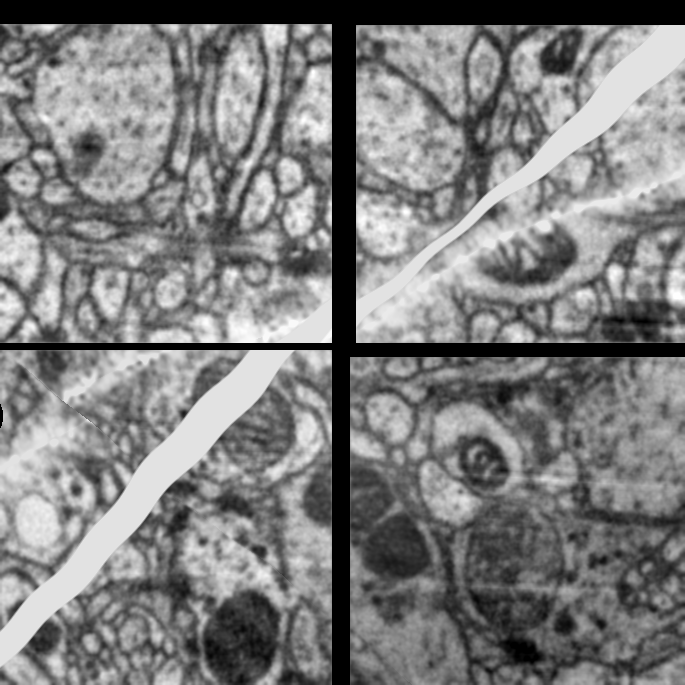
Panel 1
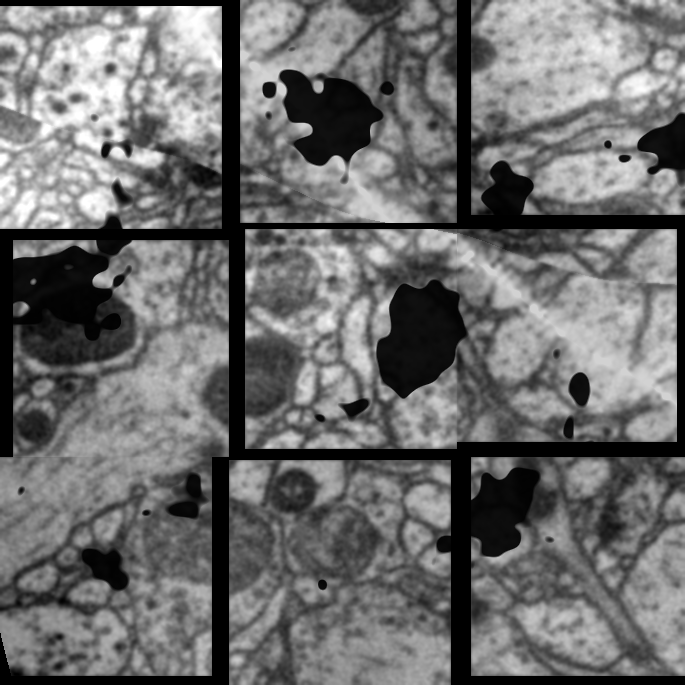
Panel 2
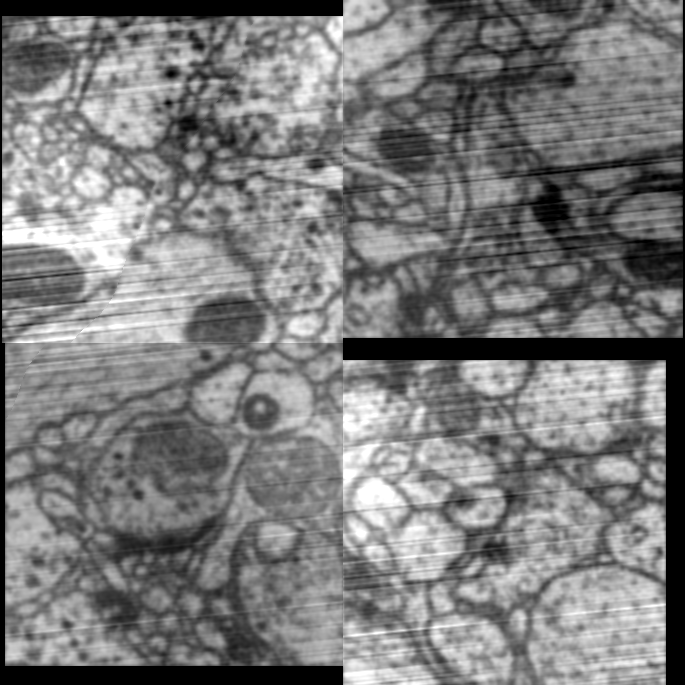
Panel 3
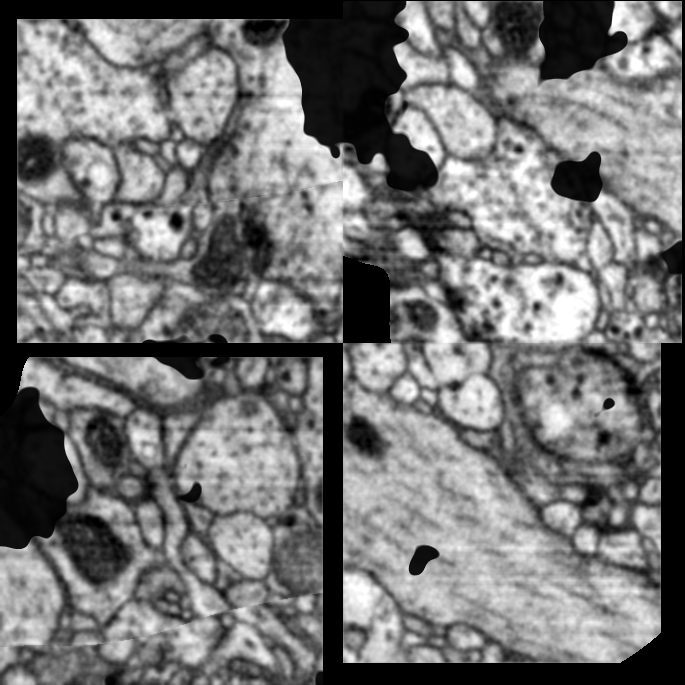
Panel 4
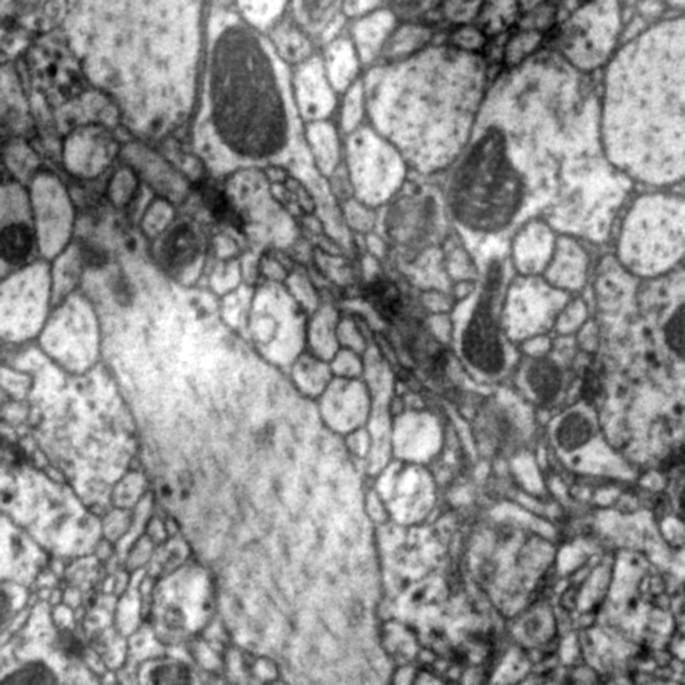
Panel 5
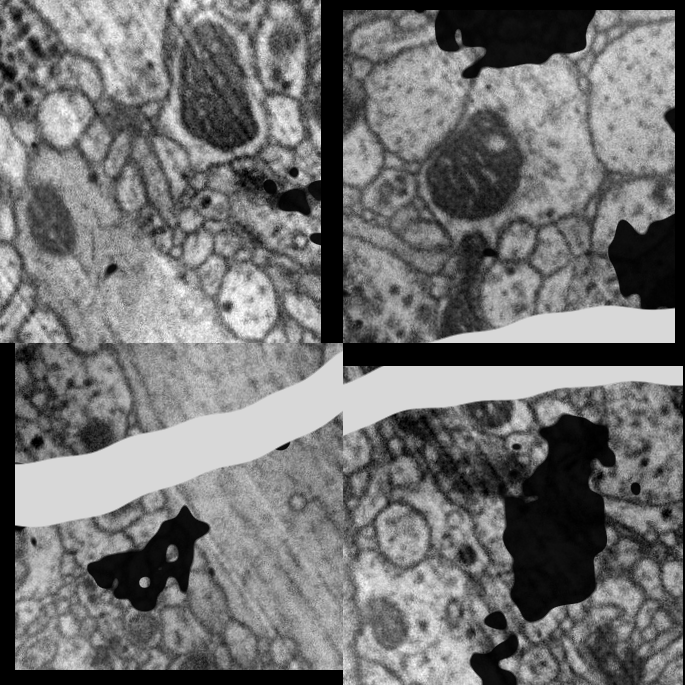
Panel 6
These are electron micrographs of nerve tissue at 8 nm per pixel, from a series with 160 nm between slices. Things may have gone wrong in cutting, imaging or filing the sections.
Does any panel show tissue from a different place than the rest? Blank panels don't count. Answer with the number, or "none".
none

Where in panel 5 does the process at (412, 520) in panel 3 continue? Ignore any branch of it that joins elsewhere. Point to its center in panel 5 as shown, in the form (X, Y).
(568, 271)

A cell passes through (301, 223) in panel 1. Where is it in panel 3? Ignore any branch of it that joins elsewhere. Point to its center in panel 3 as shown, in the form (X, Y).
(520, 300)

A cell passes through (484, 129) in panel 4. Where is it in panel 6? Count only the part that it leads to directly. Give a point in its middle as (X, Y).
(44, 337)

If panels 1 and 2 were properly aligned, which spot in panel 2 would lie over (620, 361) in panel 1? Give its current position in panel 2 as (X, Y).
(431, 612)

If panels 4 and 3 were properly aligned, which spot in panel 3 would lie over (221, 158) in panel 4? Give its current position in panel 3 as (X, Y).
(411, 634)

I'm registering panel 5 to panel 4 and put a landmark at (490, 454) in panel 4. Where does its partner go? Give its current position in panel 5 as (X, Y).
(395, 544)

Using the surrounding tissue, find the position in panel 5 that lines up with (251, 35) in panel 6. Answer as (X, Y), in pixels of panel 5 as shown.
(276, 46)

